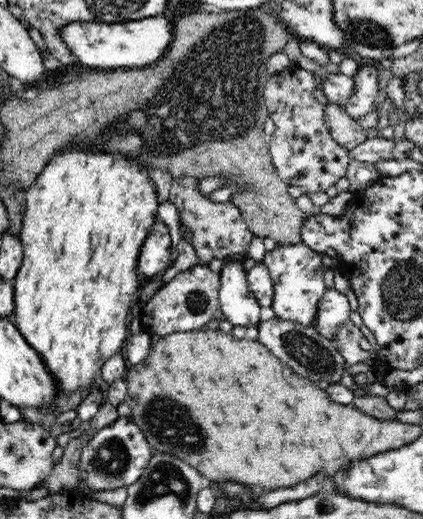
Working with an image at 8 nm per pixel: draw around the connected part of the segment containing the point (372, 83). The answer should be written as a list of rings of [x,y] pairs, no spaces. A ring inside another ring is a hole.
[[[362,64],[358,68],[358,73],[352,77],[354,82],[354,93],[346,99],[341,107],[343,111],[354,120],[361,119],[367,115],[375,105],[378,96],[378,78],[380,67],[375,64]]]

